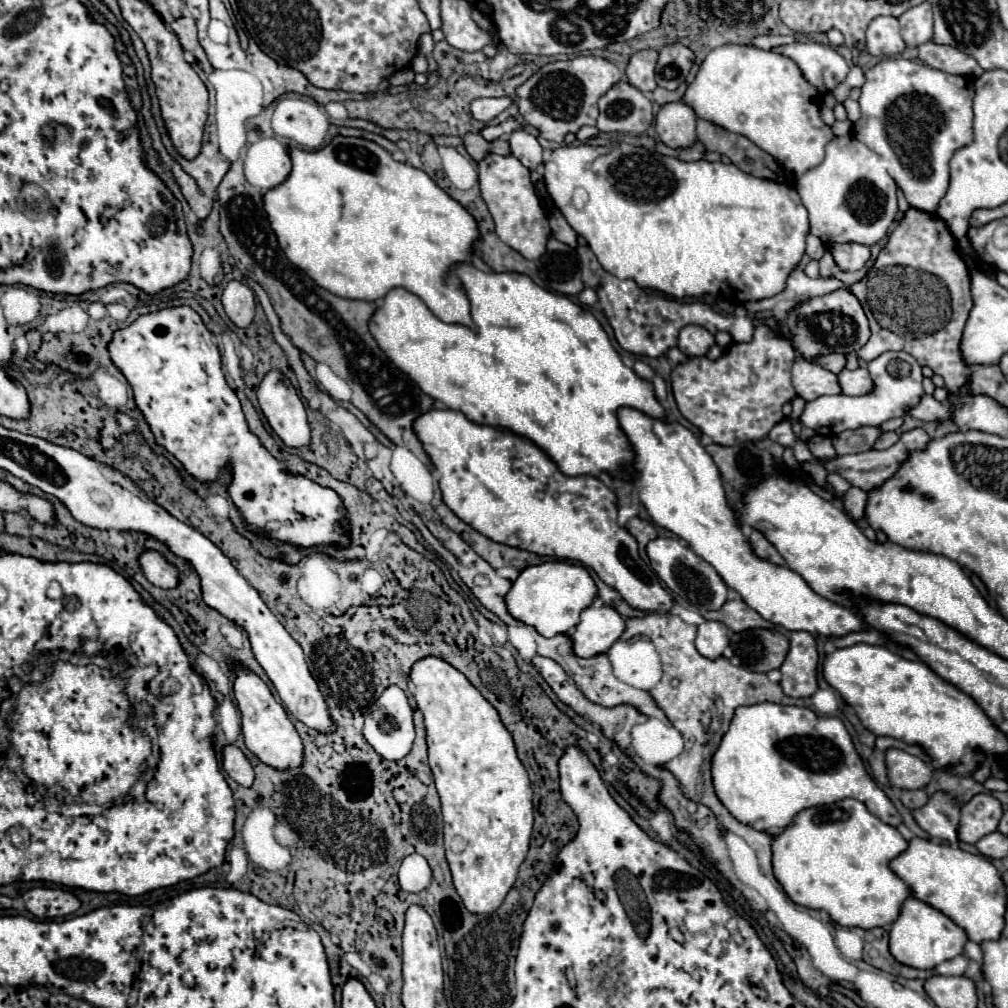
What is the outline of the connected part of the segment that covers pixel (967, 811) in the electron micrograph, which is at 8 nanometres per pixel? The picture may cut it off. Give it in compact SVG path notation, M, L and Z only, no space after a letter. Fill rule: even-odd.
M978 793L970 801L966 801L960 809L958 839L974 845L982 837L994 833L1000 819L1002 819L1000 801L988 793Z

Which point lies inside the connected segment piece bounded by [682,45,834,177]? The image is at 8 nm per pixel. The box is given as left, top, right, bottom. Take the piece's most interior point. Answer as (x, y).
(759, 94)

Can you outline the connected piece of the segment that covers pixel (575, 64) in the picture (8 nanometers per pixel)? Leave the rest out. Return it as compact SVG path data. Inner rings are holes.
M578 55L568 61L556 61L540 67L516 89L516 103L524 121L536 127L540 137L562 145L566 133L578 133L578 129L584 125L596 125L598 99L620 79L622 73L608 59Z

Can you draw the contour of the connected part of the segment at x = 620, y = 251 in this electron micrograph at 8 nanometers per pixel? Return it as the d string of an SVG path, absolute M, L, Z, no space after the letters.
M618 143L608 149L598 149L592 145L564 145L552 151L552 159L544 163L544 185L548 195L552 197L554 205L560 209L568 225L586 239L588 247L598 257L604 271L618 279L634 279L640 287L648 287L660 293L666 293L670 297L682 299L682 297L700 297L700 295L722 295L726 299L732 299L736 303L744 301L756 301L766 299L782 291L786 285L788 275L796 269L798 261L802 259L806 251L806 235L810 233L808 227L808 211L802 207L802 201L798 199L798 193L794 187L782 187L782 183L770 183L768 179L754 179L752 175L746 175L744 171L738 171L732 163L708 163L704 159L694 163L684 163L674 157L662 157L656 151L646 151L644 147L634 147L628 143Z

